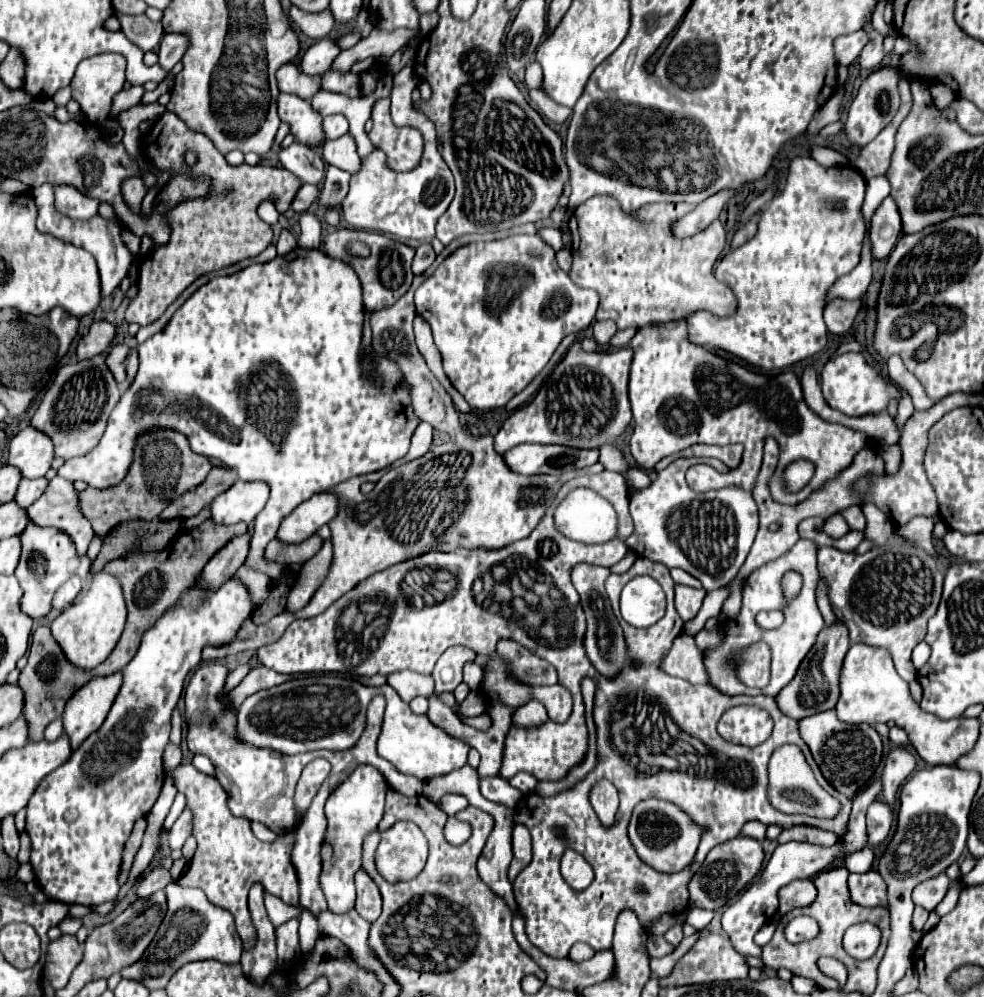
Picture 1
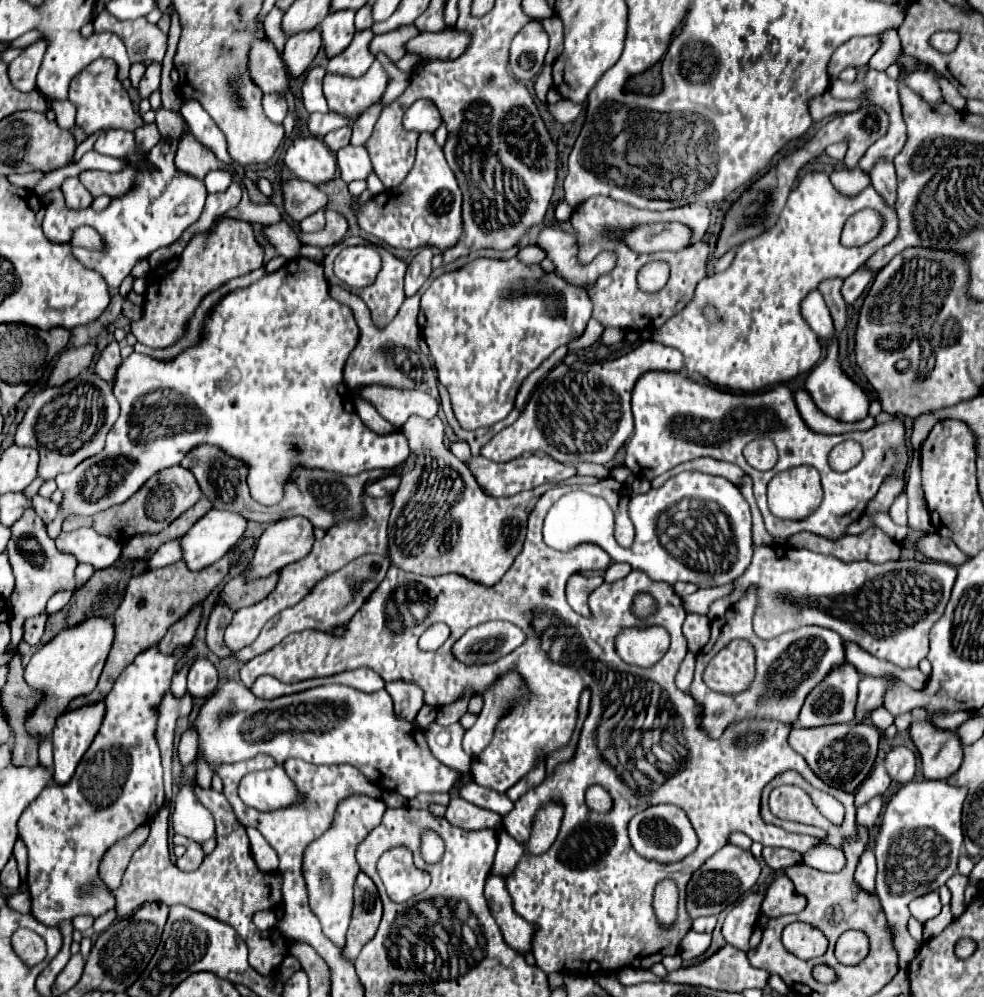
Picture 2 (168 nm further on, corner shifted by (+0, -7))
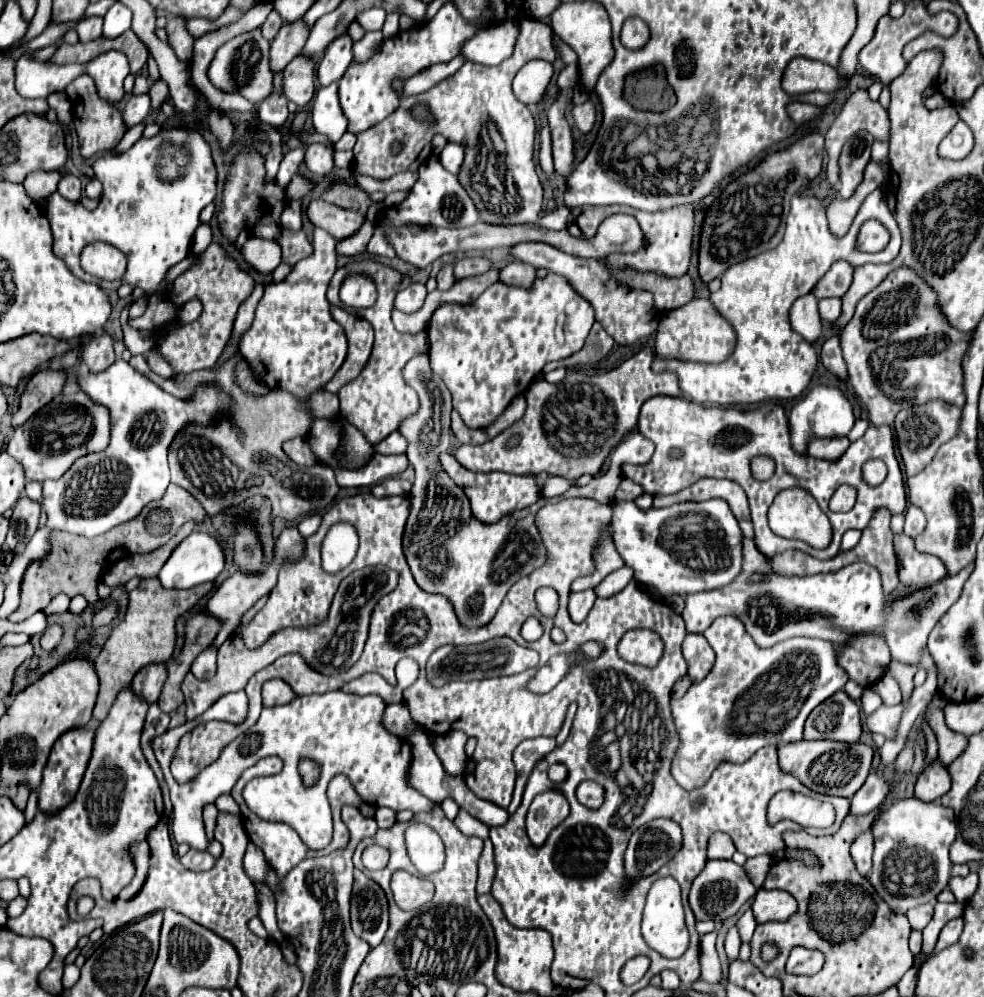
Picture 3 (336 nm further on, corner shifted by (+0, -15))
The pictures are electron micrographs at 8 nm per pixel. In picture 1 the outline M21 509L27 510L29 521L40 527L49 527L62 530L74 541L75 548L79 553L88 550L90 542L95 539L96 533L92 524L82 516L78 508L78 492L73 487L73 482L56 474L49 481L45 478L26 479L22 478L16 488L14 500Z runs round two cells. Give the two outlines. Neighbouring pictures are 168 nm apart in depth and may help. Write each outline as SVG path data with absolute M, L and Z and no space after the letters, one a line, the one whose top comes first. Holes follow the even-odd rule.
M56 474L54 479L48 481L48 486L44 493L36 499L27 510L29 521L34 522L40 527L49 527L62 530L67 533L74 541L75 548L79 553L85 553L88 550L90 542L95 539L96 533L92 524L86 517L82 516L78 508L78 492L73 487L73 482L64 479Z
M45 477L36 479L22 478L16 488L13 501L21 509L28 510L28 507L44 493L46 486L48 486L48 480Z

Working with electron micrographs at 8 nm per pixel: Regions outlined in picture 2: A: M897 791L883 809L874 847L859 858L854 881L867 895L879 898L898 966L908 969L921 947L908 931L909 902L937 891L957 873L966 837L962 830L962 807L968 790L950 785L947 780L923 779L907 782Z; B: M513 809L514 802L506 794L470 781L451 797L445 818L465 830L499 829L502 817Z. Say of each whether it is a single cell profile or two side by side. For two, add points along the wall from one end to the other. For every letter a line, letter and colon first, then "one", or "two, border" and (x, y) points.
A: two, border (872, 848), (876, 862), (875, 894)
B: two, border (456, 795), (460, 795), (476, 805), (495, 811), (502, 816)

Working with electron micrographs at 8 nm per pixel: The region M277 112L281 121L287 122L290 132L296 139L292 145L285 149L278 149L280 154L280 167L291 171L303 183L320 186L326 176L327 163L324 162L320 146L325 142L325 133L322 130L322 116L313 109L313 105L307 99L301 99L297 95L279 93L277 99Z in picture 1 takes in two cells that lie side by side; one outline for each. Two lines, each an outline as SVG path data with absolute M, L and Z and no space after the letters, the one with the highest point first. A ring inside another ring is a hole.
M279 93L277 99L277 112L281 121L287 122L295 141L311 148L320 148L325 142L325 133L322 130L322 116L313 109L307 99L297 95Z
M294 141L285 149L278 149L280 167L291 171L303 183L320 186L326 176L327 163L324 162L320 148L311 148Z

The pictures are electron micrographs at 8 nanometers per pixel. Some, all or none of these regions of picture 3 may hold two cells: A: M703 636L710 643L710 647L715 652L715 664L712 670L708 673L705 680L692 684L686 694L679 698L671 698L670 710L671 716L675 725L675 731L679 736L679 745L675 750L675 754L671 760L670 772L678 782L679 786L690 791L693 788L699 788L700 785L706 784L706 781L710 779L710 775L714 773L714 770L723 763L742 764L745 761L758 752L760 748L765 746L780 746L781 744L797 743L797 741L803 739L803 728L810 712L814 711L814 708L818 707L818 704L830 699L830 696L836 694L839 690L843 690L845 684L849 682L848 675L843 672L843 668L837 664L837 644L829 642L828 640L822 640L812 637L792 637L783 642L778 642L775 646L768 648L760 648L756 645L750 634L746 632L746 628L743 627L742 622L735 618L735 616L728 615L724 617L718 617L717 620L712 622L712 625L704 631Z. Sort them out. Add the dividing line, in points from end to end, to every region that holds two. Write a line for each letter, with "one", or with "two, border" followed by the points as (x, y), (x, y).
A: one

